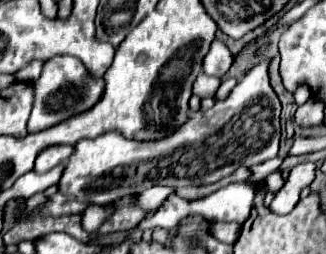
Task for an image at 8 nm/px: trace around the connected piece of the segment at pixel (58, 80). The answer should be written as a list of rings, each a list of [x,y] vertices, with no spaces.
[[[52,57],[44,61],[40,77],[34,81],[34,105],[32,113],[28,119],[28,133],[38,133],[44,131],[52,125],[58,125],[74,115],[80,115],[88,109],[92,109],[102,93],[104,93],[104,79],[102,77],[92,77],[88,69],[76,59],[76,57]]]

